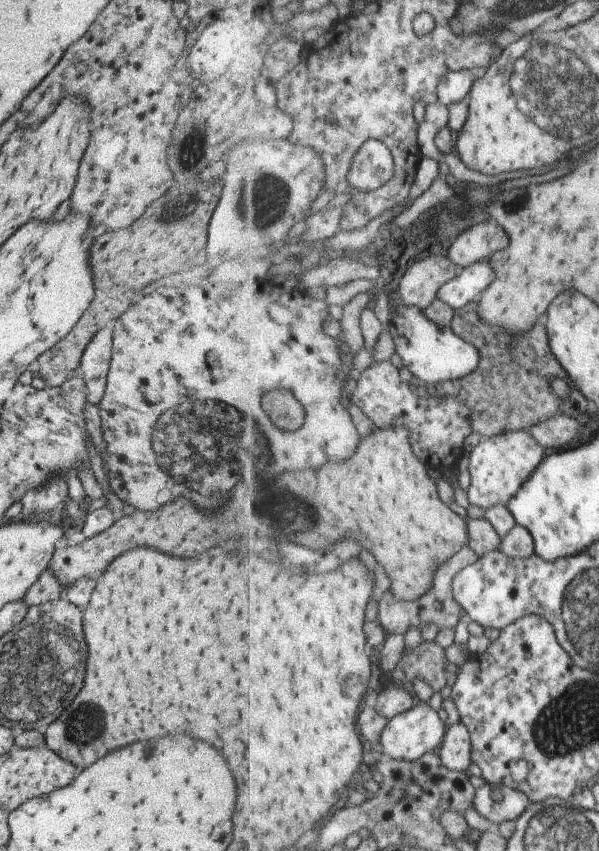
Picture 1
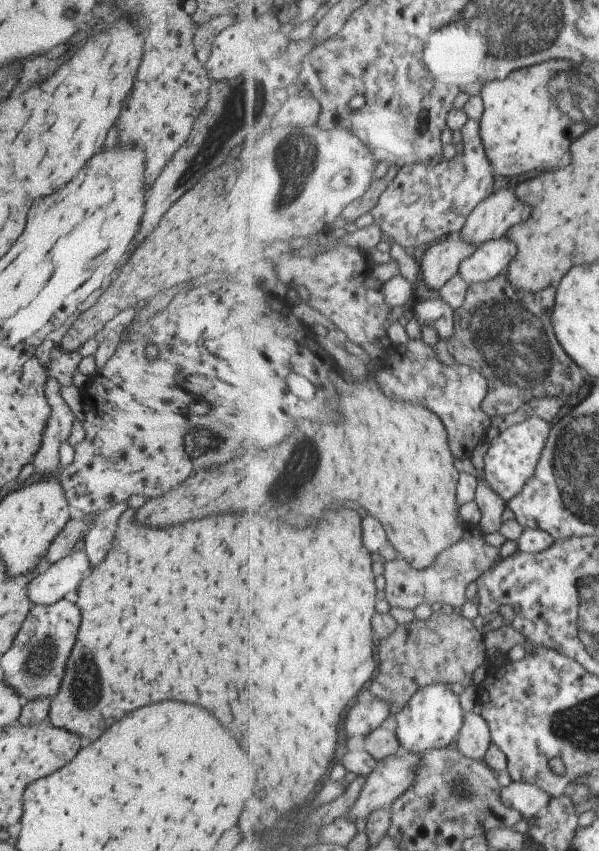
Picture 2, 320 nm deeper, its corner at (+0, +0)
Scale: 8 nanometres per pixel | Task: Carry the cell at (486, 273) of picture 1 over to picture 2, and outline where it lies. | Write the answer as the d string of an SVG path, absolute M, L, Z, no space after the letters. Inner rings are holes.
M501 237L479 245L475 254L460 264L460 272L470 284L489 282L505 272L505 268L517 256L517 244Z

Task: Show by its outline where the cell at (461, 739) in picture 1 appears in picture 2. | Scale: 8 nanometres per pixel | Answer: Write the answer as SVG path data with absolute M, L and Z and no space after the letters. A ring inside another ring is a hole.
M469 711L465 715L464 727L456 740L459 750L472 759L482 759L492 742L488 720Z

